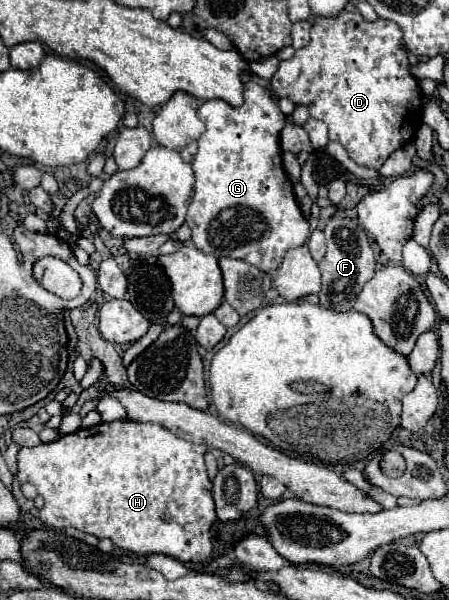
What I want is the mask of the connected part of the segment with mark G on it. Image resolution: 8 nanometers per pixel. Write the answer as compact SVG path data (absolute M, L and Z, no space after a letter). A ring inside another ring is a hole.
M256 81L246 83L244 105L240 109L232 109L226 101L210 99L200 105L198 117L206 123L206 131L198 139L198 153L192 161L196 183L186 215L186 223L192 229L192 241L204 253L214 257L242 259L260 271L272 273L282 263L286 251L304 245L310 235L308 221L294 197L294 183L292 191L292 183L282 167L280 131L286 125L286 117L270 93Z

